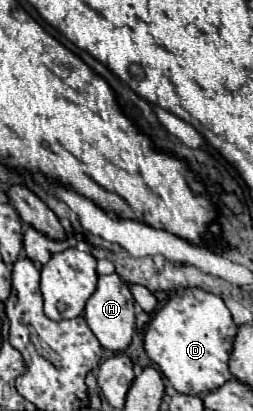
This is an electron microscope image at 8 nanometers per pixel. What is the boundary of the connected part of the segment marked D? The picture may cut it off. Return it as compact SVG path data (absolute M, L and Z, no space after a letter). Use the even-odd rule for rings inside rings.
M180 289L146 325L144 351L178 393L200 395L214 391L232 379L228 359L236 329L220 295L204 289Z

